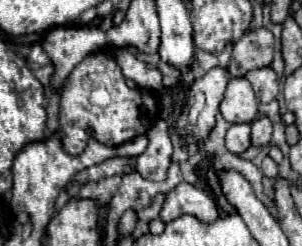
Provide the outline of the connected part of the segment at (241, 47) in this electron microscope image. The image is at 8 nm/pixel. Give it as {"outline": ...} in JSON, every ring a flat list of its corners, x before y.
{"outline":[[267,28,245,32,233,46,229,76,245,76,249,70,267,68,273,62,273,34]]}

